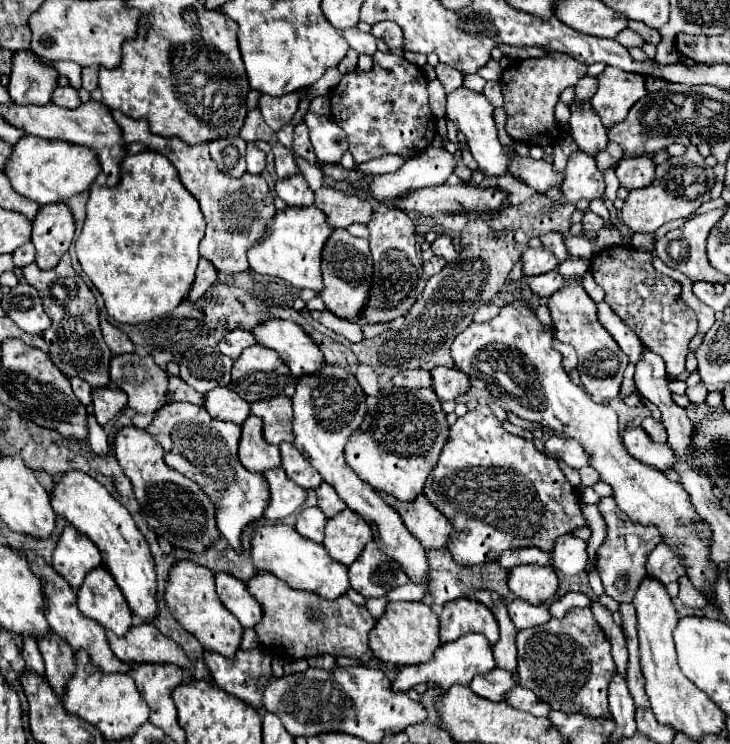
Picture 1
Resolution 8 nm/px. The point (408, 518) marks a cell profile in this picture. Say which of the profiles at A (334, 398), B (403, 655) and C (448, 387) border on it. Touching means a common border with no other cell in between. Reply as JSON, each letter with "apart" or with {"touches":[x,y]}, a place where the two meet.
{"A":{"touches":[402,521]},"B":"apart","C":"apart"}

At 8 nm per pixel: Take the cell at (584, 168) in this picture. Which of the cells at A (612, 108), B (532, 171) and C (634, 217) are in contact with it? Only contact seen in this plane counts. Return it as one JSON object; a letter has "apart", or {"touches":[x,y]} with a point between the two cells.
{"A":"apart","B":{"touches":[562,180]},"C":"apart"}

